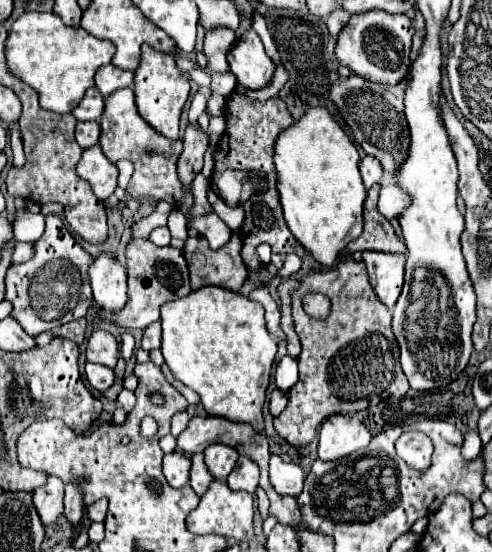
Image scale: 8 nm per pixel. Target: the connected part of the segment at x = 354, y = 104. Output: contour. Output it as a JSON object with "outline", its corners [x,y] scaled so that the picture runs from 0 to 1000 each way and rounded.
{"outline":[[[707,138],[707,141],[687,141],[667,167],[671,185],[683,192],[687,207],[695,210],[695,217],[703,221],[703,228],[711,232],[720,254],[736,264],[736,272],[760,286],[772,290],[780,312],[805,315],[809,301],[817,301],[817,293],[825,290],[829,268],[833,268],[833,239],[825,228],[825,210],[821,210],[821,167],[825,167],[825,149],[829,141],[821,141],[821,149],[809,149],[801,156],[785,156],[785,152],[768,152],[768,149],[744,149],[740,141],[728,138]]]}

